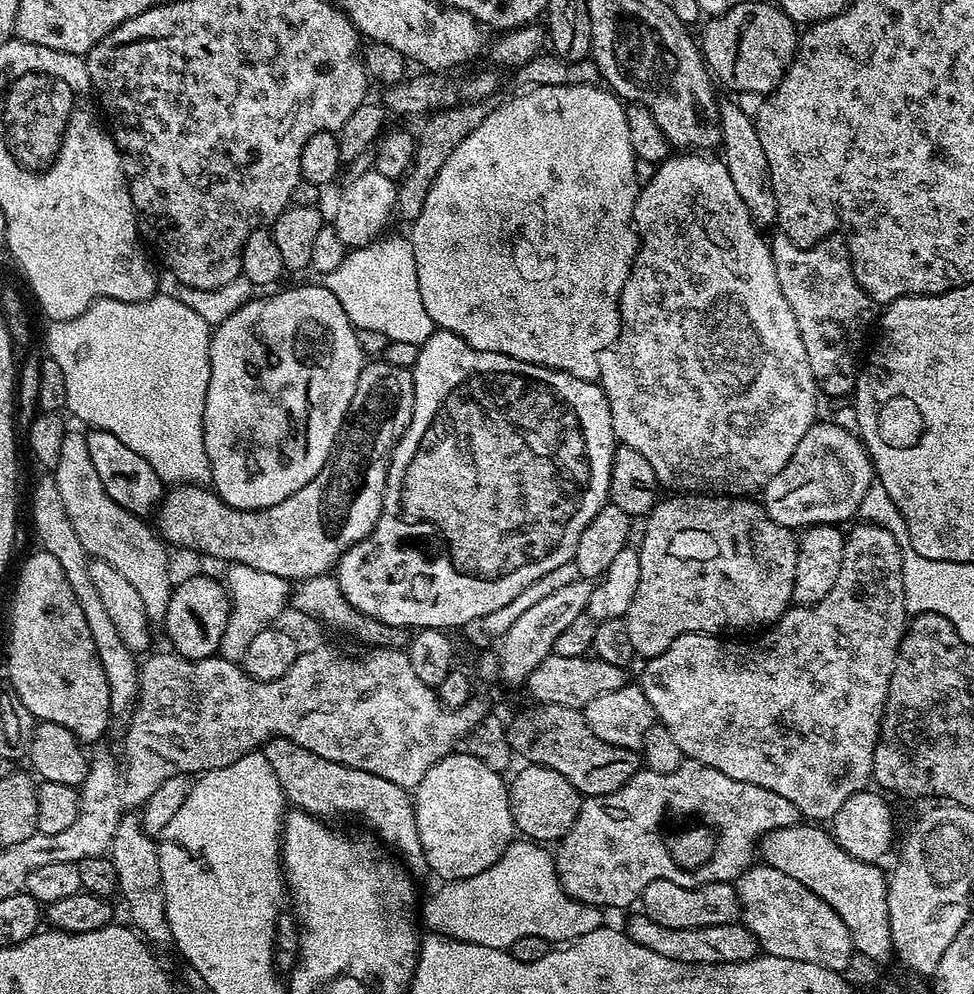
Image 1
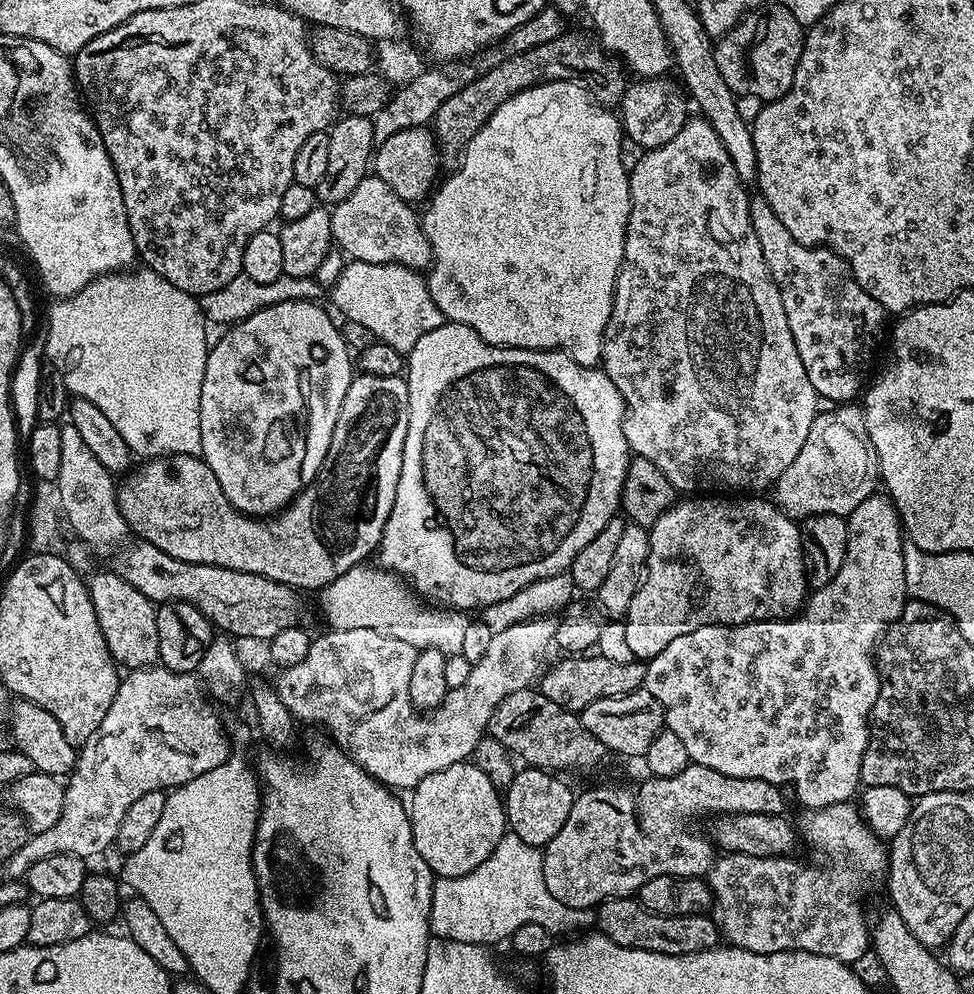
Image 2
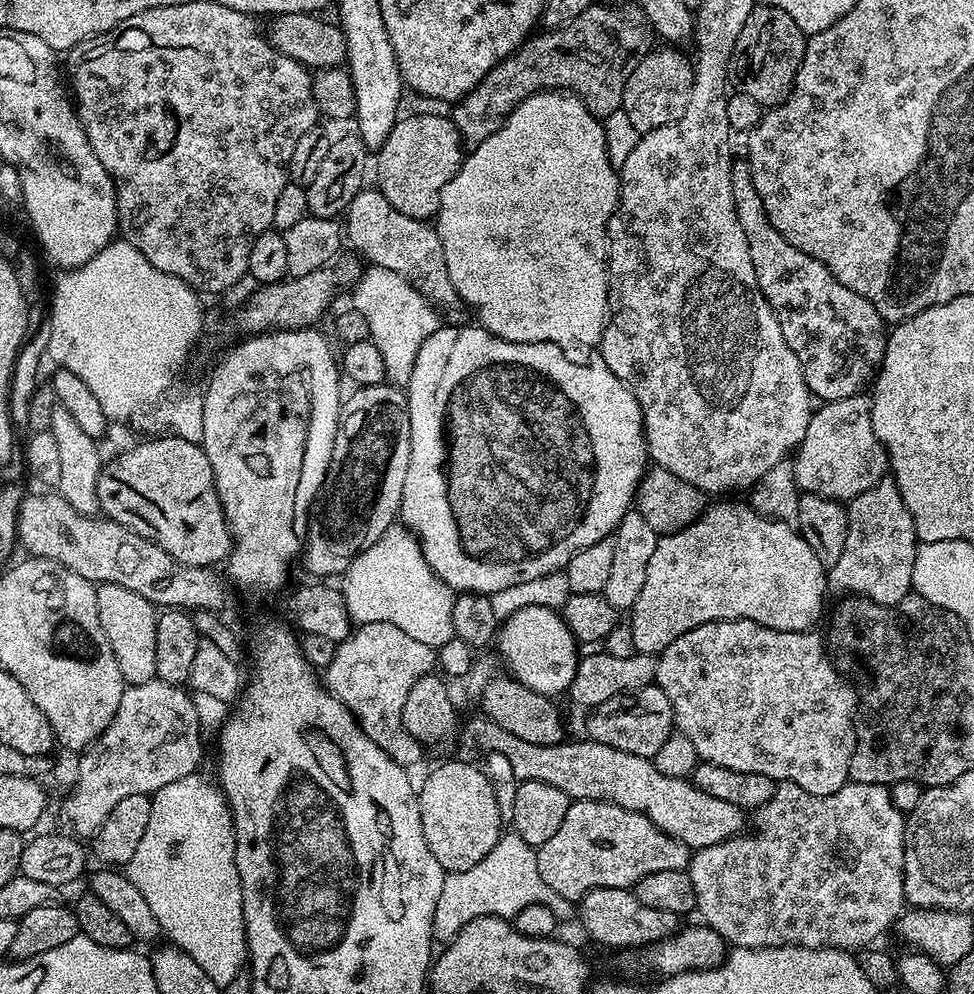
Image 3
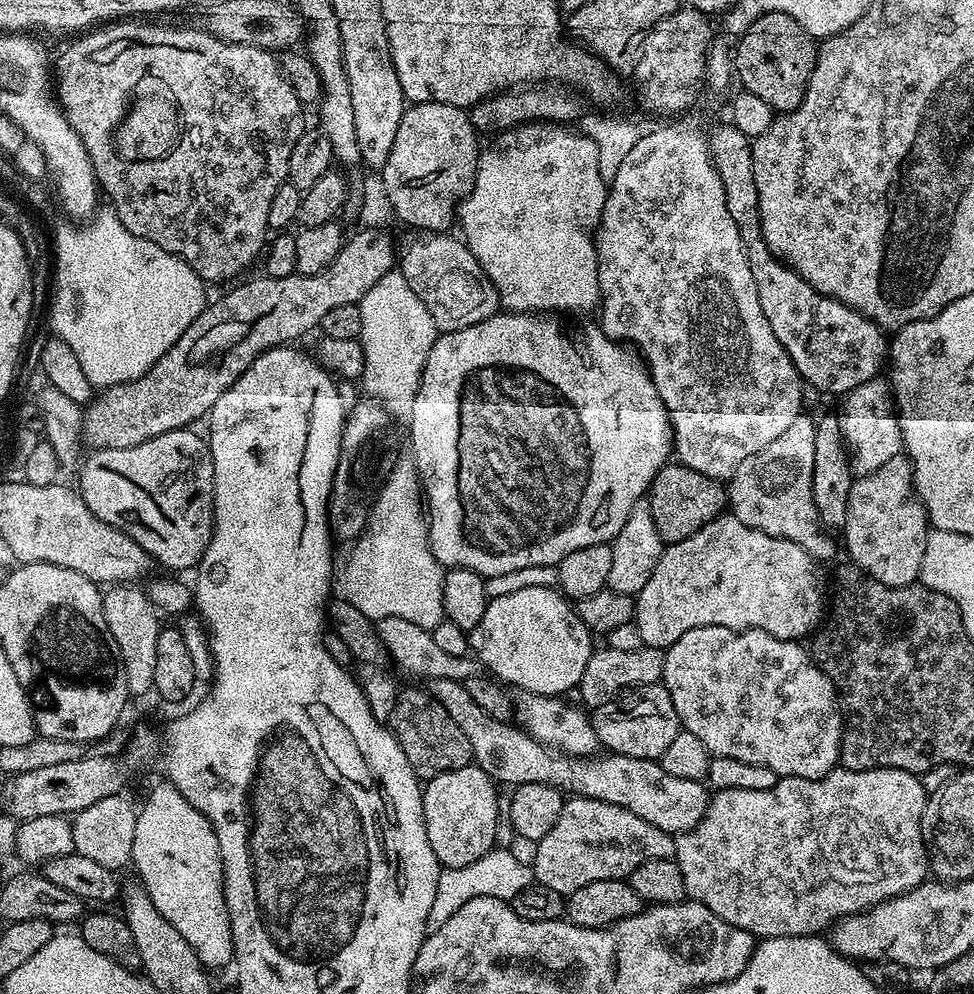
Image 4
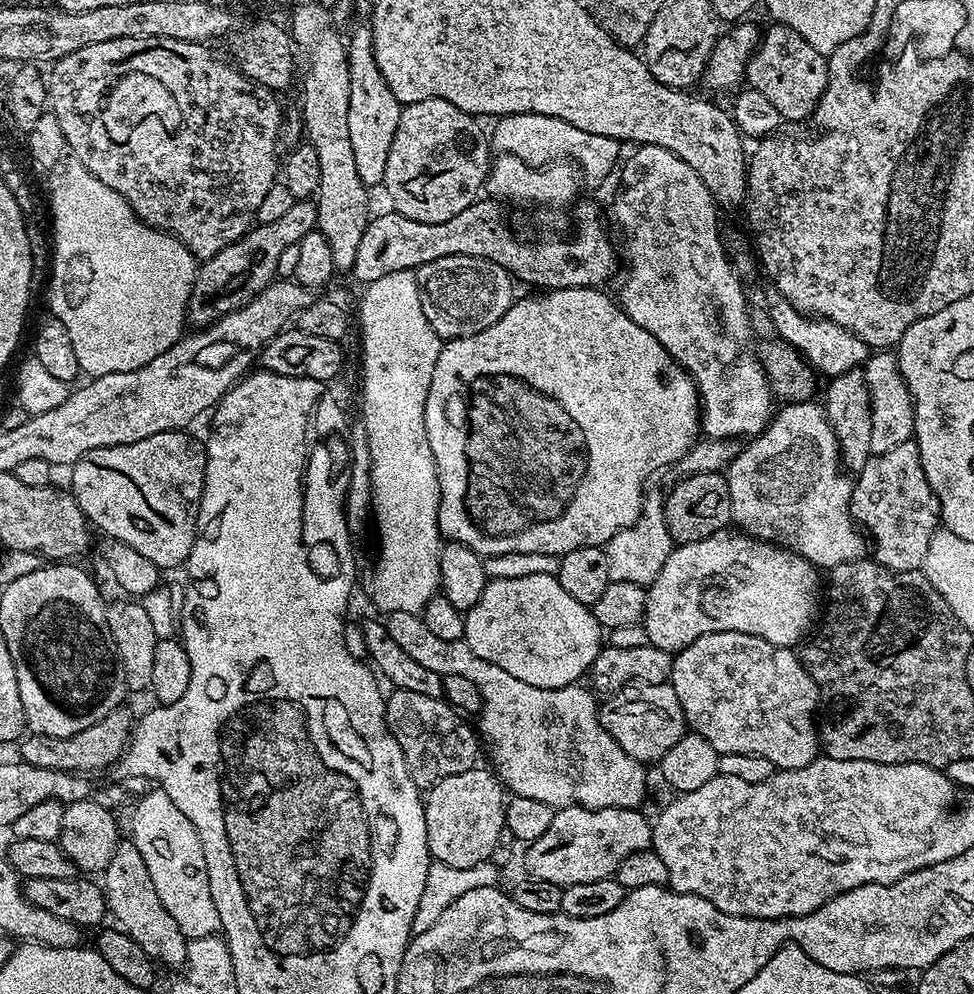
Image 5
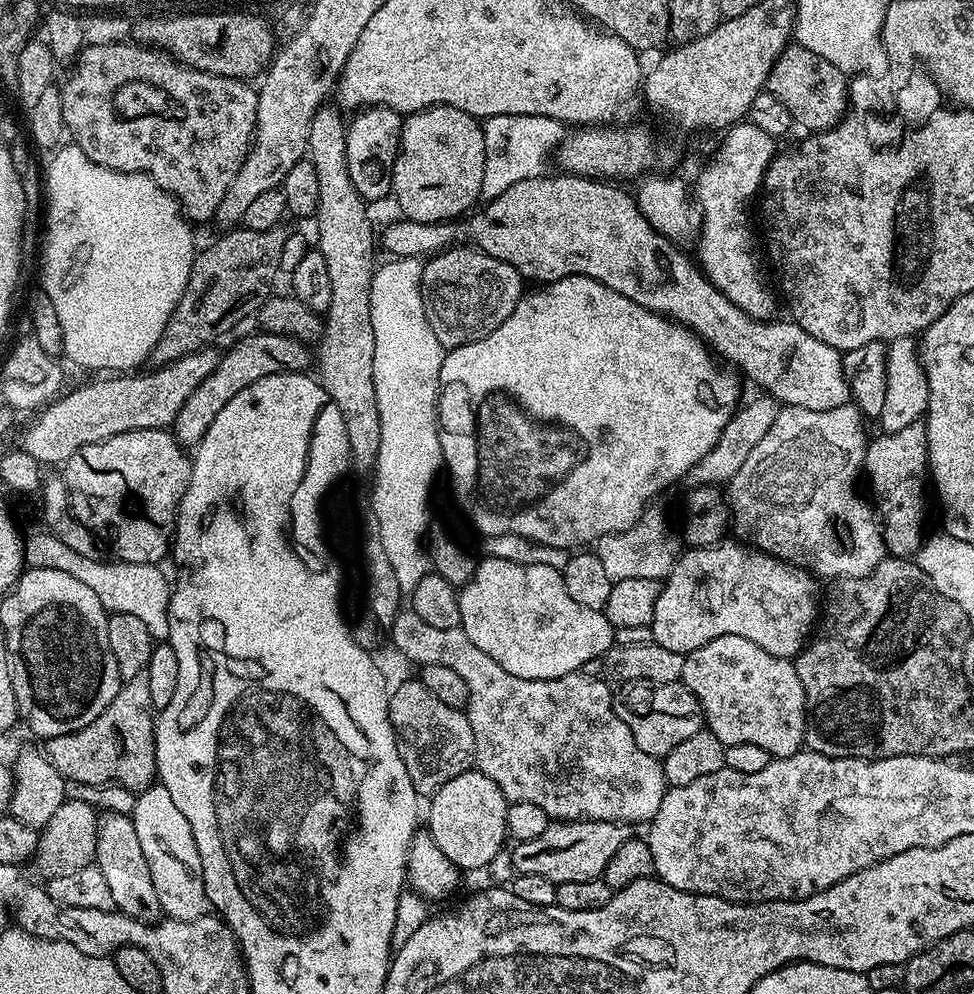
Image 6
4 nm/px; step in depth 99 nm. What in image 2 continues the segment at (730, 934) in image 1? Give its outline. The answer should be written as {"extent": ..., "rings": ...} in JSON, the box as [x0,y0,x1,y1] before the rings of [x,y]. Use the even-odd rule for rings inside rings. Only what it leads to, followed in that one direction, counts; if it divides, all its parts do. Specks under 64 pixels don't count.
{"extent":[598,896,722,956],"rings":[[[623,896],[606,900],[598,908],[598,928],[606,938],[618,942],[618,946],[630,946],[634,950],[650,950],[658,954],[685,956],[705,952],[721,943],[722,933],[715,919],[708,914],[689,916],[663,916],[641,906],[639,899]]]}

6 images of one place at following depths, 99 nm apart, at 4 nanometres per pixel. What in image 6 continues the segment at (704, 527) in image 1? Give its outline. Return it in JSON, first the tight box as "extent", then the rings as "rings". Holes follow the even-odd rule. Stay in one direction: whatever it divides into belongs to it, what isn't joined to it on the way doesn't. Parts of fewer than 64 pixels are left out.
{"extent":[650,539,818,658],"rings":[[[731,539],[711,544],[708,548],[688,548],[677,559],[672,572],[663,581],[654,606],[650,625],[654,642],[658,646],[666,646],[666,650],[687,654],[719,636],[738,634],[738,638],[750,638],[750,642],[762,646],[766,654],[789,658],[799,656],[818,620],[817,581],[806,568],[797,568],[777,556],[761,552],[759,548]]]}

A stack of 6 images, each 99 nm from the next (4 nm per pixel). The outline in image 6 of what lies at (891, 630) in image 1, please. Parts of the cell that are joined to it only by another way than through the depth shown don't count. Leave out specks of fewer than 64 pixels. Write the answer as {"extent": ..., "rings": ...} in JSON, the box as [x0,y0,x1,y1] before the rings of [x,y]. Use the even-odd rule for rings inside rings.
{"extent":[680,419,930,760],"rings":[[[919,419],[902,430],[879,435],[867,441],[862,472],[866,480],[868,476],[872,488],[870,500],[878,517],[887,555],[892,558],[912,558],[926,539],[924,487],[930,484],[928,426],[923,419]],[[726,634],[698,646],[698,650],[684,657],[680,680],[692,691],[704,711],[707,731],[714,734],[726,746],[738,742],[751,742],[762,746],[769,757],[781,760],[790,758],[805,747],[806,710],[804,709],[804,687],[798,678],[795,663],[789,657],[766,654],[762,646],[750,642],[750,638],[738,638],[738,634]]]}

